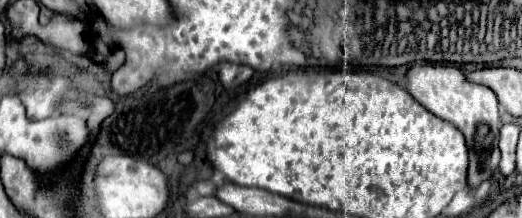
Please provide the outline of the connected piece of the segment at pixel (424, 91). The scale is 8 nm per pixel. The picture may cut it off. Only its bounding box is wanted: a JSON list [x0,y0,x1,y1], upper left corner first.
[407,62,499,186]

